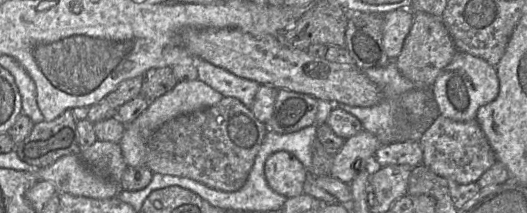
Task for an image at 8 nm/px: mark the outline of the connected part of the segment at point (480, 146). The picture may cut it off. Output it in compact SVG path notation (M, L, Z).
M438 115L419 138L422 164L433 173L459 184L477 182L496 161L496 155L475 119L454 121Z

